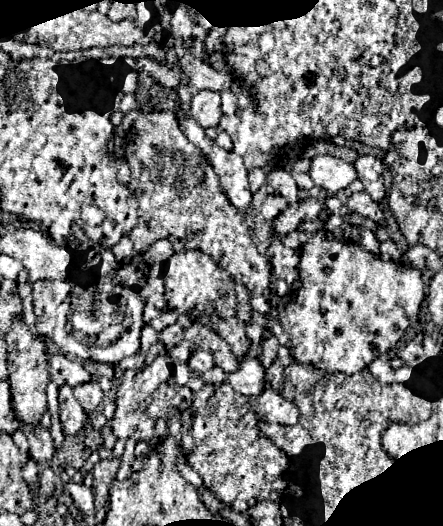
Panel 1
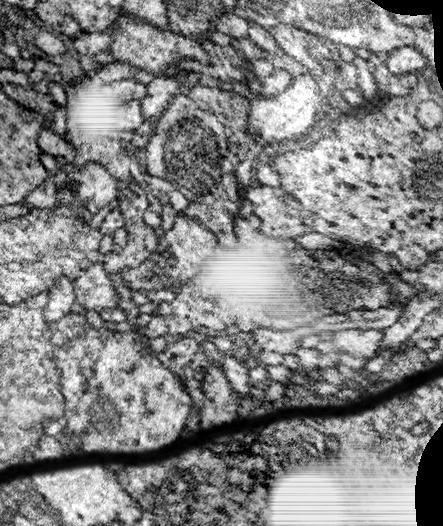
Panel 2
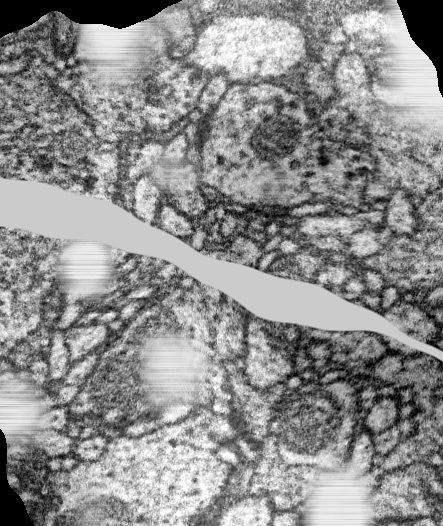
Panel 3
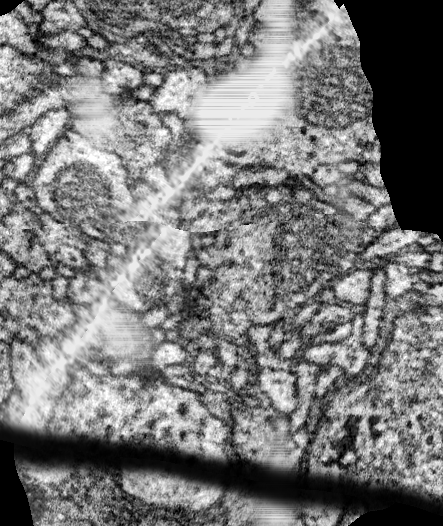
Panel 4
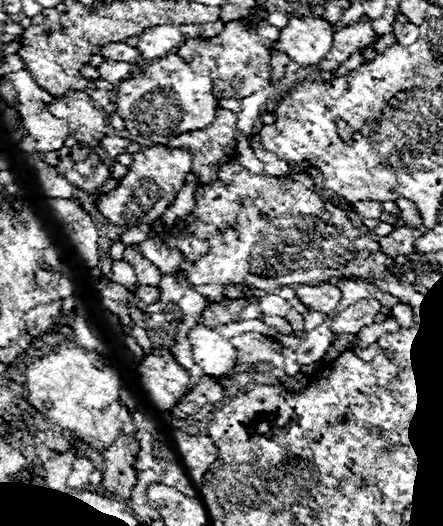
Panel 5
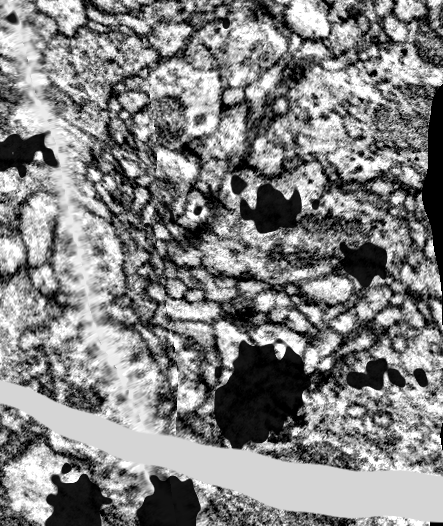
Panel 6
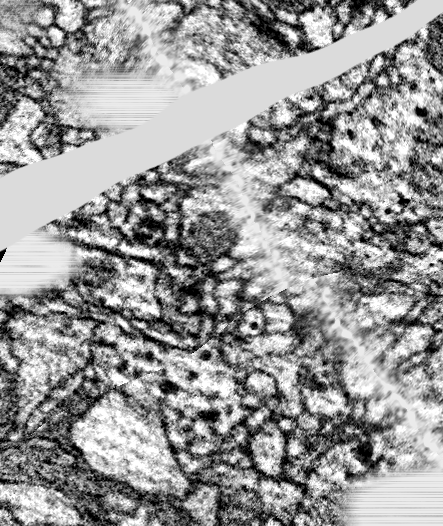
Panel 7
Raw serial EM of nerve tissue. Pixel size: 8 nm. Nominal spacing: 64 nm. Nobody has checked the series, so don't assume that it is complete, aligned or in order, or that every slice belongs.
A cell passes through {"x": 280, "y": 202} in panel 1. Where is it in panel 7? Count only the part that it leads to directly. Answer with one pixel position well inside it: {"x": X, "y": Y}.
{"x": 330, "y": 403}

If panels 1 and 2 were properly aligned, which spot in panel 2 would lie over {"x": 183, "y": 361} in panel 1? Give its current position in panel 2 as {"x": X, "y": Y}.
{"x": 128, "y": 226}

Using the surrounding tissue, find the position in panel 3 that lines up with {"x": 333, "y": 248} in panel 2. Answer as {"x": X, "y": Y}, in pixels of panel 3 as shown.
{"x": 150, "y": 415}

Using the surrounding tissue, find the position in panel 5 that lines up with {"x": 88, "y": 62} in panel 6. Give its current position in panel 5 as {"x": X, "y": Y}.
{"x": 67, "y": 38}

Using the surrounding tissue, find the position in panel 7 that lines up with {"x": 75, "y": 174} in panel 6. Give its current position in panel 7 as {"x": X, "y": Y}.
{"x": 102, "y": 229}

